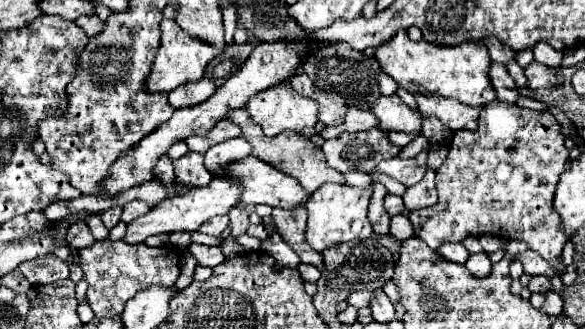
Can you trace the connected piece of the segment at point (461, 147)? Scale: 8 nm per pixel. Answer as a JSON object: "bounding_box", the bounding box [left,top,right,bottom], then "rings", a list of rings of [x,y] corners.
{"bounding_box":[410,101,568,275],"rings":[[[496,101],[496,105],[486,107],[496,107],[496,123],[492,123],[482,111],[476,131],[455,132],[448,144],[449,153],[436,175],[438,203],[410,213],[414,235],[430,249],[438,249],[438,245],[446,241],[462,241],[466,237],[480,237],[486,233],[504,241],[518,239],[528,243],[528,249],[540,253],[540,257],[546,259],[558,275],[562,275],[566,269],[562,263],[562,247],[566,239],[558,233],[558,215],[552,211],[554,189],[568,161],[568,149],[564,147],[560,125],[548,111],[532,111],[504,101]]]}

